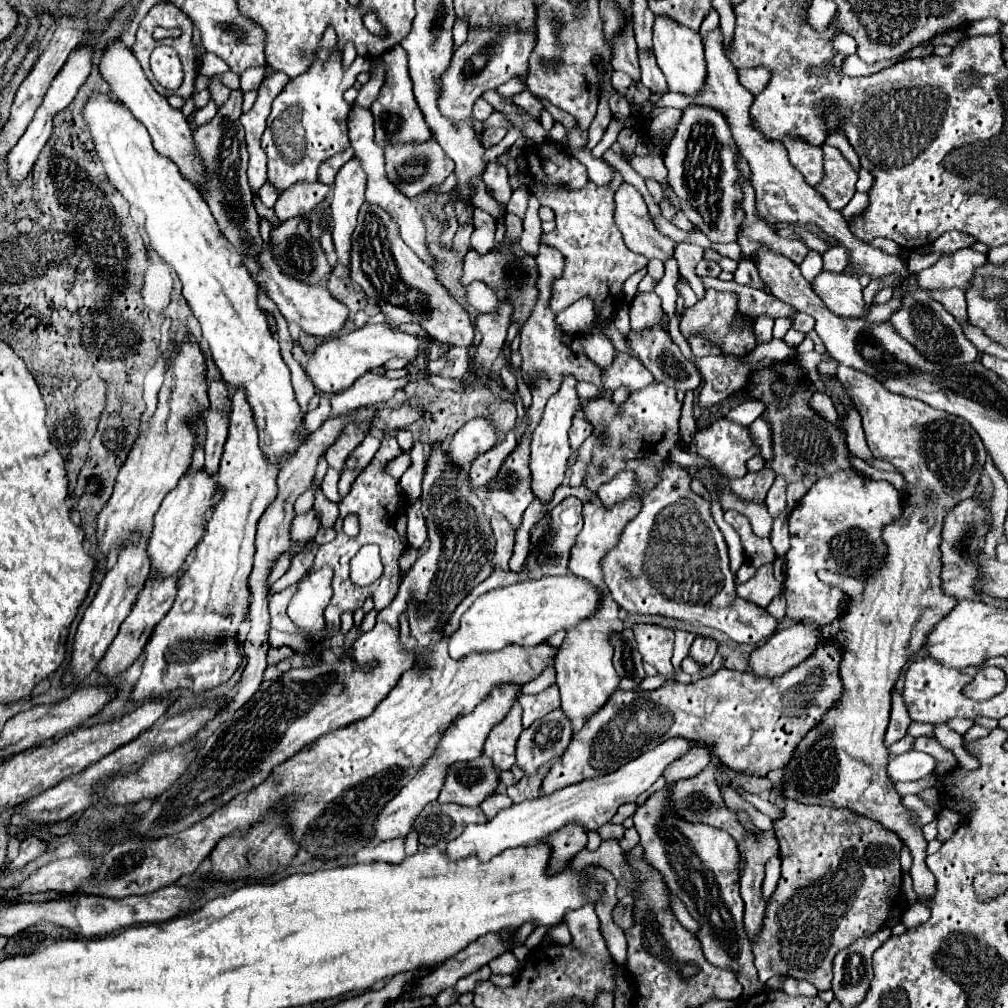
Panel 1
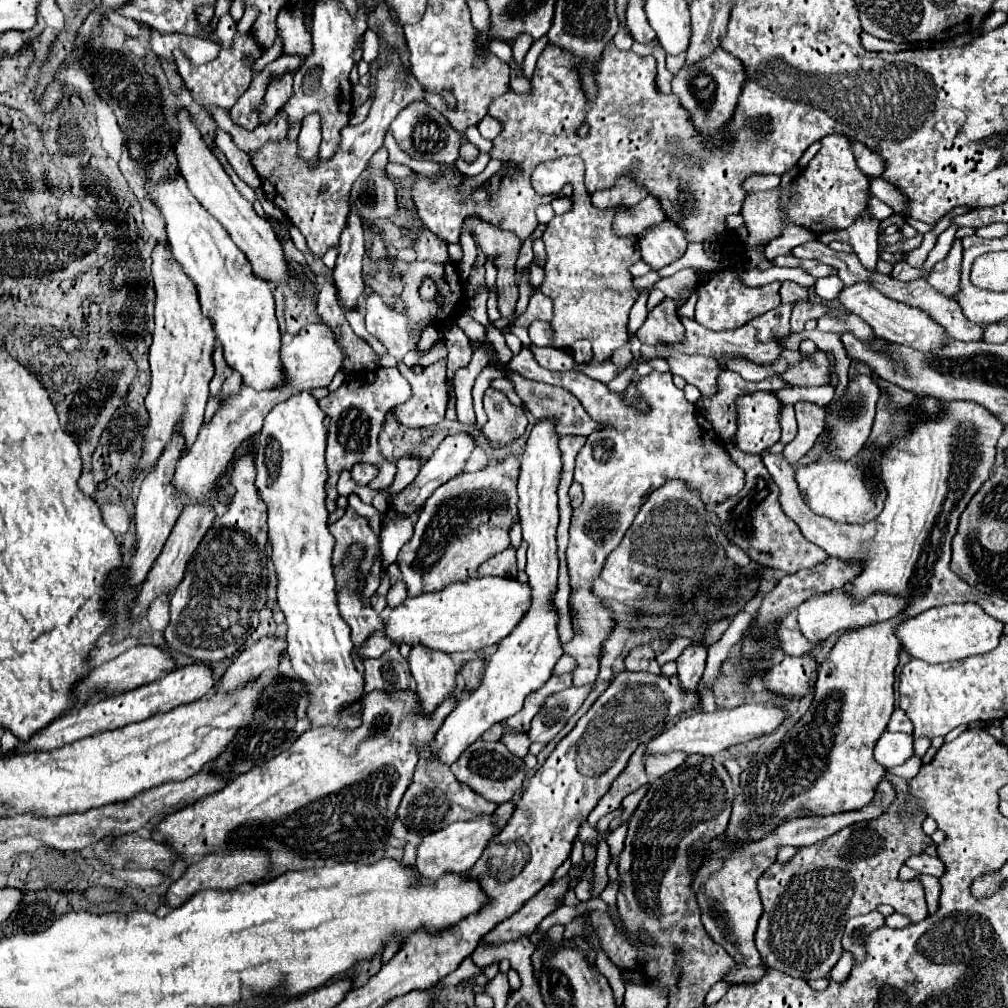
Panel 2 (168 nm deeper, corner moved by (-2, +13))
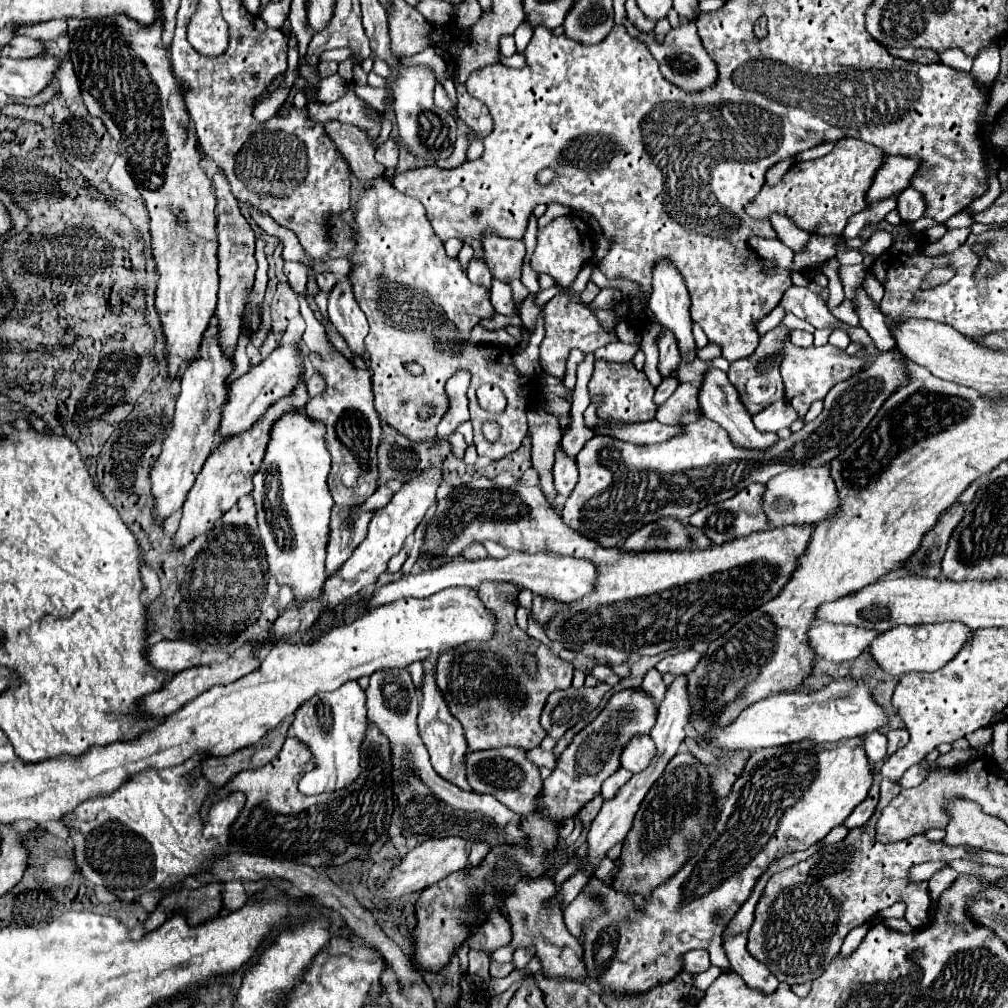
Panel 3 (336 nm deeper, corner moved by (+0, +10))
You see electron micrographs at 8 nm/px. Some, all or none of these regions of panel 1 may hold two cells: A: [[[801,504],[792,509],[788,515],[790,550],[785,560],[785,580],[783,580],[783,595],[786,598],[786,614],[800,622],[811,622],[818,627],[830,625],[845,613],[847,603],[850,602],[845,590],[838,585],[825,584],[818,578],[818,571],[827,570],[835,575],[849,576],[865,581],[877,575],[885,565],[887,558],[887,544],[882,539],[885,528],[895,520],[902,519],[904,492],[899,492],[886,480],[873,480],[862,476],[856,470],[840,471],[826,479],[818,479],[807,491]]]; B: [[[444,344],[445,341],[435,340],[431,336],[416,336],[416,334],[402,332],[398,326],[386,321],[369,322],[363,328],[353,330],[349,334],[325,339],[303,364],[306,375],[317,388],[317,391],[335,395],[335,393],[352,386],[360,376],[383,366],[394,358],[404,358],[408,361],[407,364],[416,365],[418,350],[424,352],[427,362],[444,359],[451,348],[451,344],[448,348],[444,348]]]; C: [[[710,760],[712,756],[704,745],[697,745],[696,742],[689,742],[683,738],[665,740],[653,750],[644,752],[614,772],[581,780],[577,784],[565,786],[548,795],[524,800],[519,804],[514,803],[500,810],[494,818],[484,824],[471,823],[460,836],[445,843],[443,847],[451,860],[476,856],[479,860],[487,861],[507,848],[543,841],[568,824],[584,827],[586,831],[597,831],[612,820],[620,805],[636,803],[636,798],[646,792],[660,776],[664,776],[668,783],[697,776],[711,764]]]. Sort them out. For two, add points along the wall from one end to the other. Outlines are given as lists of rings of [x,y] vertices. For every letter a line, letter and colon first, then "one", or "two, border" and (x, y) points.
A: one
B: one
C: two, border (696, 745), (690, 746), (671, 762), (665, 768), (662, 773), (663, 775)

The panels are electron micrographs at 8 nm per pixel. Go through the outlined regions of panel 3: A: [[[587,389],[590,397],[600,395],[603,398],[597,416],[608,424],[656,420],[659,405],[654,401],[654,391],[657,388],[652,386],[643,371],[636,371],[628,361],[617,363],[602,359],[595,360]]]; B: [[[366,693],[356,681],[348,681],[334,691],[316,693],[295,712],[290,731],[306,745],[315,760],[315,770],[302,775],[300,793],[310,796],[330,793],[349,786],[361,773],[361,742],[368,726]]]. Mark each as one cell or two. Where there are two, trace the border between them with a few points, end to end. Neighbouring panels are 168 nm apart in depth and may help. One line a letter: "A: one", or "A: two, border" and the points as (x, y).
A: one
B: one

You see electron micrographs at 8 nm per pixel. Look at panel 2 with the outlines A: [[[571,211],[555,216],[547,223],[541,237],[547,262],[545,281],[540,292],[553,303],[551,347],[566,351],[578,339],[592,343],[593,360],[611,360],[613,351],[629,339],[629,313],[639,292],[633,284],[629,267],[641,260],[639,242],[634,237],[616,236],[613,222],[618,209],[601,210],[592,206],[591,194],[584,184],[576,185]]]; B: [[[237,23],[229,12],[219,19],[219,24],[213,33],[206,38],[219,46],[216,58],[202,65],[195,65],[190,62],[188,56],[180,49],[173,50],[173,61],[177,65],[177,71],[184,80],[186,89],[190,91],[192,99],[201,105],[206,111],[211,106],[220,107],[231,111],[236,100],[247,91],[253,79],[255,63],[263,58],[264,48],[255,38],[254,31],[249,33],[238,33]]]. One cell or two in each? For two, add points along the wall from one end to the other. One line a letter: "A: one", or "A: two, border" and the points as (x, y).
A: one
B: one

